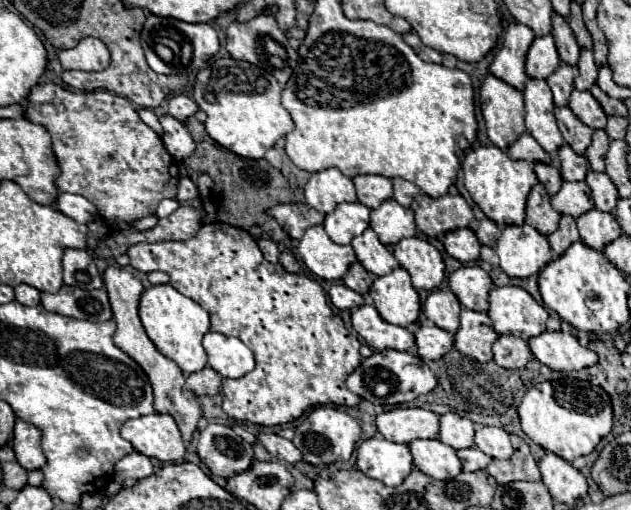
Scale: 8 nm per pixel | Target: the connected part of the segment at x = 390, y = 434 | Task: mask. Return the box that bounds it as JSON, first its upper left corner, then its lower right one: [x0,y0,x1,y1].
[377,408,439,444]

